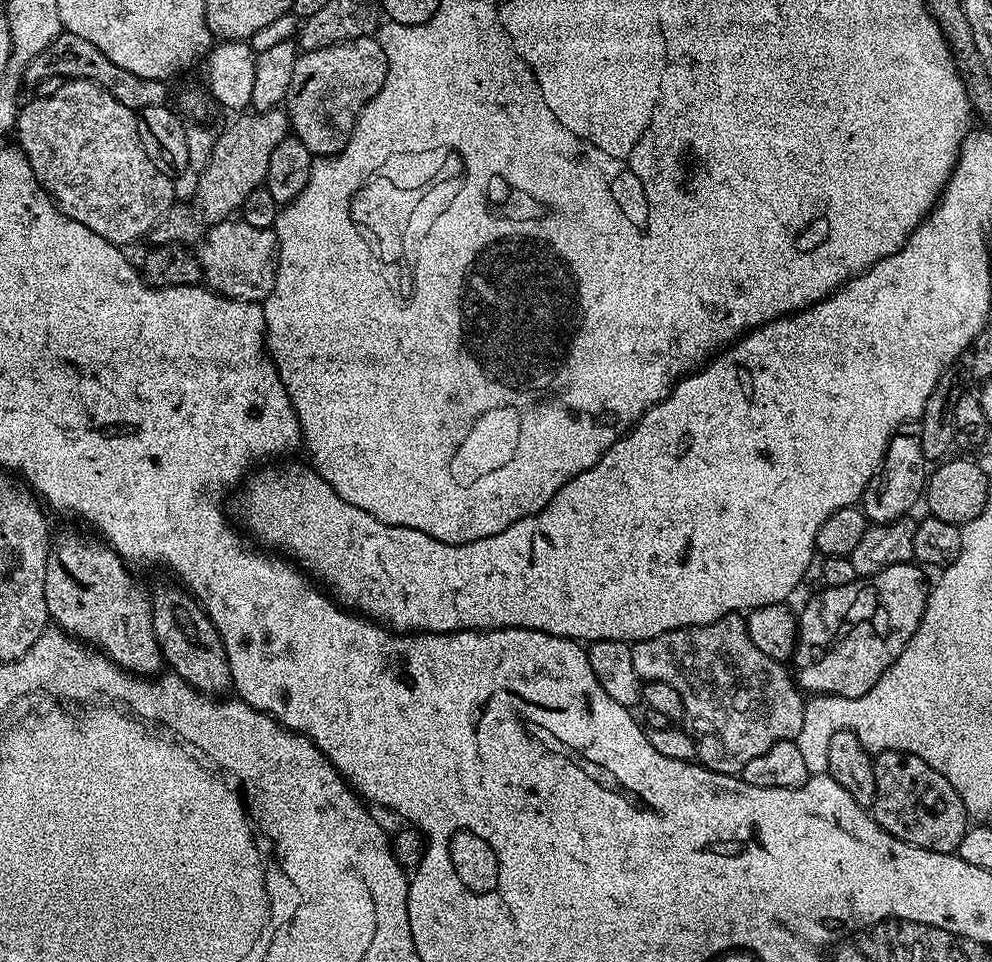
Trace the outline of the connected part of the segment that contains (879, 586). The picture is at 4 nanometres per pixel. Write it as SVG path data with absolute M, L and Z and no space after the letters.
M915 563L890 566L873 576L856 579L853 584L825 587L804 609L798 612L798 635L794 653L794 676L799 687L808 694L858 698L865 696L886 674L886 670L906 650L914 630L918 630L929 589L924 588L924 576Z

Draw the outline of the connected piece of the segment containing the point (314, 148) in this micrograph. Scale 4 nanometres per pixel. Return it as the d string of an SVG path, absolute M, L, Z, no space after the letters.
M371 36L342 41L324 49L301 51L286 101L288 123L313 157L337 156L352 137L356 119L386 82L388 59L379 39Z

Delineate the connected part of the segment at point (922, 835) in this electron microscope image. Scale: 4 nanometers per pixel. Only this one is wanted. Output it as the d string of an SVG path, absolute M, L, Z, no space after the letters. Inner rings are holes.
M895 748L889 752L875 753L872 773L874 774L876 797L870 812L891 836L931 852L955 853L970 826L970 817L958 790L954 790L954 786L950 786L950 782L946 782L946 778L942 778L942 774L938 774L938 770L934 770L929 764L922 762L922 758L909 752L899 752Z

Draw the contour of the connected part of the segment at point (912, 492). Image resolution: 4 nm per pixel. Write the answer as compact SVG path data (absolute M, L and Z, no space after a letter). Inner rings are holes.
M901 430L893 436L886 446L886 454L882 465L882 475L872 480L862 497L862 511L864 517L872 524L889 524L895 520L905 519L908 512L916 503L921 503L926 492L926 485L930 475L930 462L926 454L922 454L922 442L919 435Z

